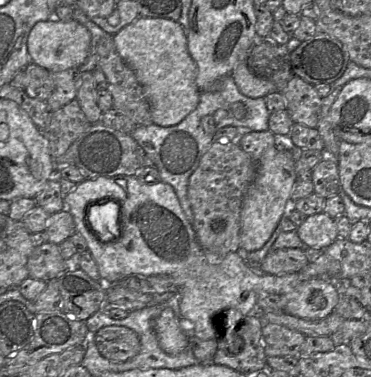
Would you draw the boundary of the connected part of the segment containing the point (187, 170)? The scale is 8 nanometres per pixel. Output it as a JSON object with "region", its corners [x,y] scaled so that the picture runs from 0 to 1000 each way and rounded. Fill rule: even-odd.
{"region":[[[609,199],[588,212],[580,239],[539,244],[531,284],[482,329],[458,337],[434,337],[415,326],[369,334],[350,358],[415,430],[431,477],[469,499],[493,562],[520,599],[523,562],[504,520],[507,480],[577,374],[582,350],[609,334],[658,334],[679,347],[720,347],[728,305],[714,260],[663,257],[642,239],[623,199]],[[633,273],[652,273],[663,284],[666,302],[658,313],[642,316],[628,305],[625,279]]]}

